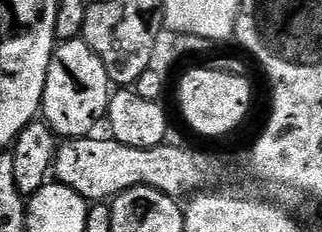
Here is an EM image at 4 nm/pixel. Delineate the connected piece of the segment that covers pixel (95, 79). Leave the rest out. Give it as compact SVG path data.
M58 41L48 63L41 120L47 121L59 138L89 137L95 132L93 129L97 127L98 120L109 114L111 92L108 71L104 71L104 63L100 63L96 51L92 51L86 41Z

